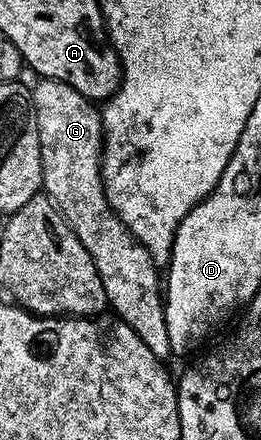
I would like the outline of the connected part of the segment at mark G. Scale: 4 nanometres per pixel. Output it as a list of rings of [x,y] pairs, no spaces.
[[[40,78],[37,86],[31,87],[32,107],[36,109],[36,119],[40,129],[40,155],[44,169],[43,193],[51,198],[52,203],[60,210],[60,214],[68,222],[68,227],[82,240],[82,248],[90,252],[94,260],[94,268],[98,268],[98,276],[102,280],[102,288],[106,288],[108,306],[115,317],[121,318],[154,352],[154,356],[164,360],[172,354],[170,332],[166,332],[166,316],[162,297],[162,278],[156,275],[158,263],[150,256],[150,252],[126,228],[120,217],[112,211],[109,191],[104,185],[100,161],[104,155],[104,120],[97,103],[93,99],[82,96],[70,84],[59,82],[53,78]]]

